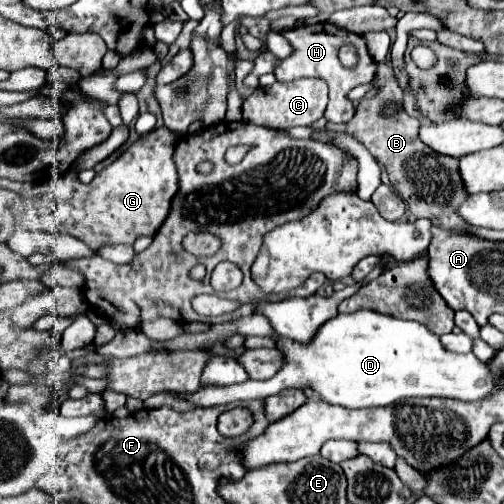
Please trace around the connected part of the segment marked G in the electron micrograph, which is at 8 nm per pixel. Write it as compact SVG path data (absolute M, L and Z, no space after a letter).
M161 126L133 142L127 152L101 170L91 184L81 184L73 170L65 172L53 180L49 194L27 202L25 212L21 214L21 228L69 234L93 250L117 244L133 246L139 236L155 236L169 216L173 194L177 194L177 166L173 162L173 152L175 136L169 128Z

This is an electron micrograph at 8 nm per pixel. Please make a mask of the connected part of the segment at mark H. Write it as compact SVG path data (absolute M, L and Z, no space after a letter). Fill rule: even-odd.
M321 22L321 24L313 24L313 26L299 26L299 28L293 28L293 30L285 30L281 32L295 48L295 54L281 60L281 64L277 66L275 70L275 76L279 82L291 82L291 80L297 80L297 78L323 78L329 86L329 108L327 108L327 120L329 122L347 122L353 118L355 114L355 106L353 102L347 98L347 94L359 86L359 84L367 84L375 78L377 74L377 62L373 60L373 56L369 54L369 48L365 50L361 46L361 40L365 40L361 34L355 34L355 32L349 32L349 30L343 30L331 22ZM343 44L359 44L357 46L357 52L359 52L359 64L357 68L353 70L347 70L341 66L339 58L337 58L337 52L339 52L339 46Z

